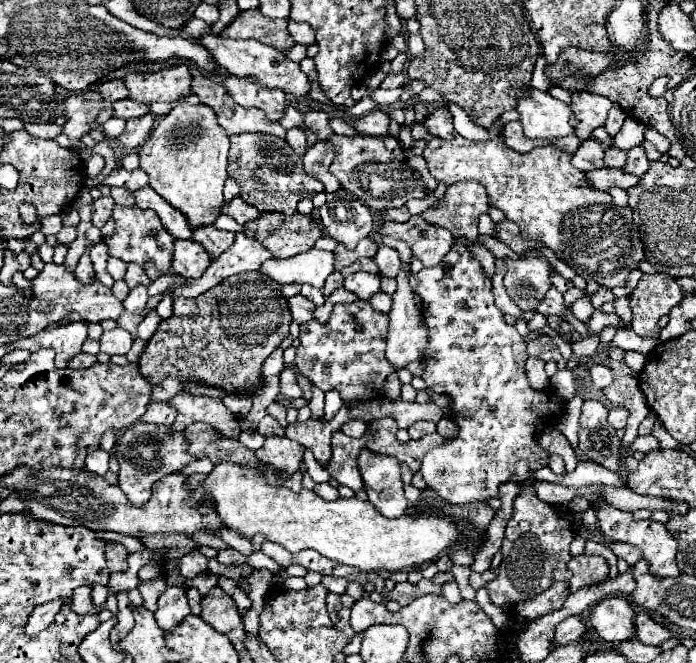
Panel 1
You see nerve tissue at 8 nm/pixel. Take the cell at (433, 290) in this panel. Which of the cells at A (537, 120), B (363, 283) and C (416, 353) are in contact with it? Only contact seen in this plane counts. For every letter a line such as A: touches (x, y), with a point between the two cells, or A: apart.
A: apart
B: apart
C: touches (427, 333)

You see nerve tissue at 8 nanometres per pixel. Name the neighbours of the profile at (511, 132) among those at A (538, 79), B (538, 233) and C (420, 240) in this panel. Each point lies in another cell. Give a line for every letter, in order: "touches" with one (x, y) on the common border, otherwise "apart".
A: apart
B: touches (519, 151)
C: apart

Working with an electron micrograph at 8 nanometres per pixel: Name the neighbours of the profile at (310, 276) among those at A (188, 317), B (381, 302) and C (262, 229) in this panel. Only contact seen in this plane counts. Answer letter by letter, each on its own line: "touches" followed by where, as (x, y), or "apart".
A: touches (270, 278)
B: apart
C: touches (294, 255)

